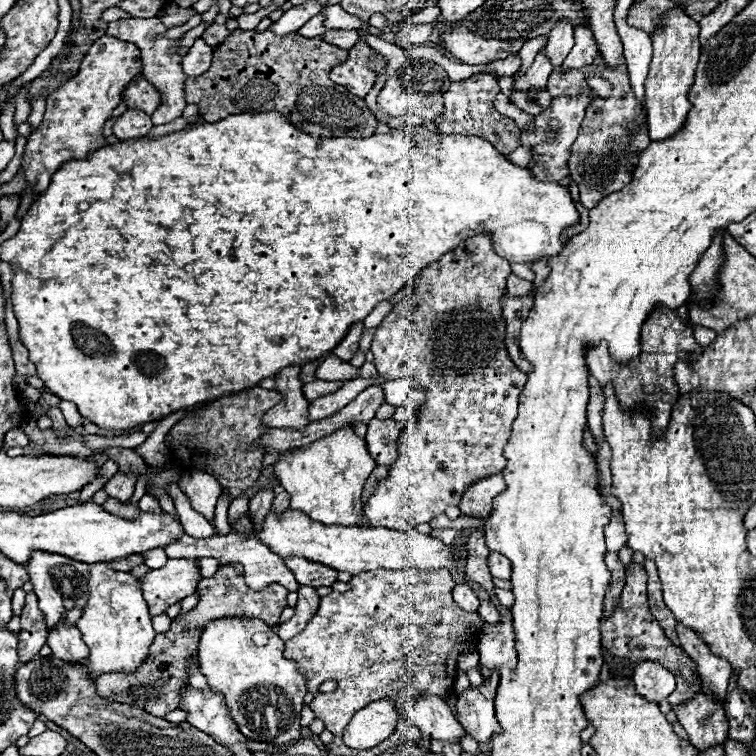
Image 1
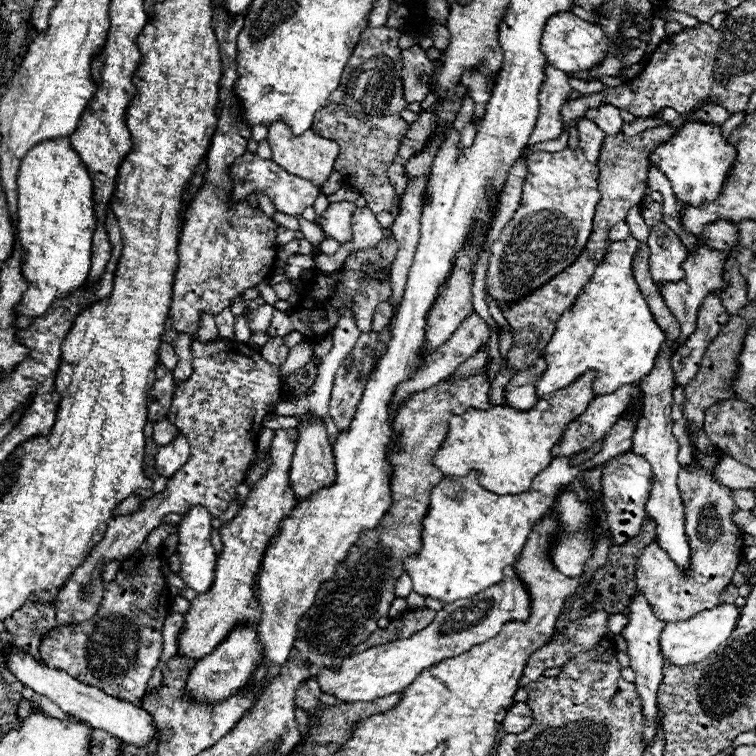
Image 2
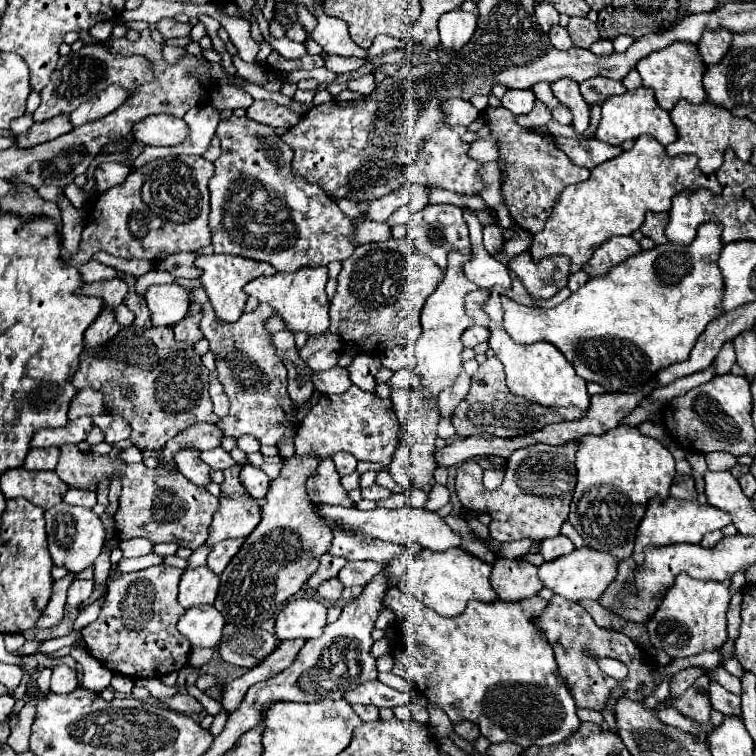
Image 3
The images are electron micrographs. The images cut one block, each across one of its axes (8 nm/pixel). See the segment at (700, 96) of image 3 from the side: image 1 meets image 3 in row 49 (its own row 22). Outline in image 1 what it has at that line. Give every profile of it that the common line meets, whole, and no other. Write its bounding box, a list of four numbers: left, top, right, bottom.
[644,8,700,140]

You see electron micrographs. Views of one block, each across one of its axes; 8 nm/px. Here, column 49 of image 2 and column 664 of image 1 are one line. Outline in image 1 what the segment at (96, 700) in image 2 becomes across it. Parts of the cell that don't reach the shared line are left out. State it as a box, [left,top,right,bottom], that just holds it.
[634,660,676,702]

